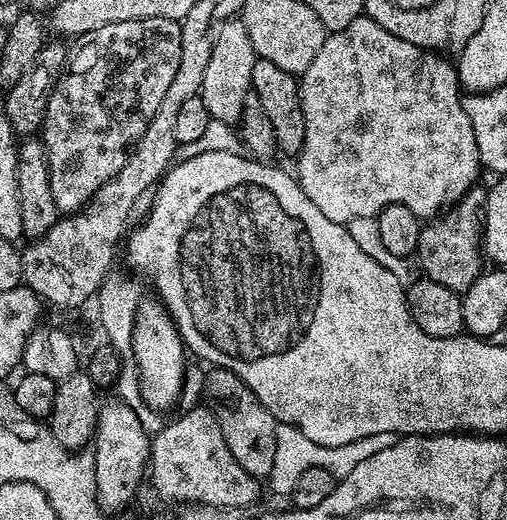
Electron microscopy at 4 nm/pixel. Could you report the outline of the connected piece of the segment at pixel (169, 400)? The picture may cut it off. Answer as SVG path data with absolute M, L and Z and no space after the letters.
M146 297L139 300L136 321L133 329L133 355L137 359L137 371L140 374L140 399L150 406L164 411L182 399L186 348L172 314L159 298Z

